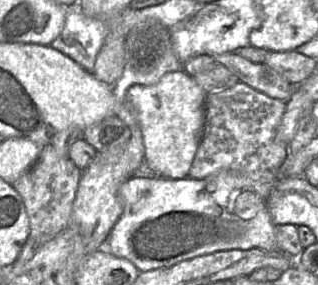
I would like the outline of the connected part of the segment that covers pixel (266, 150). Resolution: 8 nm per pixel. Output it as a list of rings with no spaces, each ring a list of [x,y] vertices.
[[[238,82],[234,86],[205,94],[205,119],[203,136],[186,178],[199,180],[224,170],[242,174],[262,170],[276,170],[287,157],[286,145],[276,142],[274,137],[285,111],[285,102],[269,97],[248,85]]]

